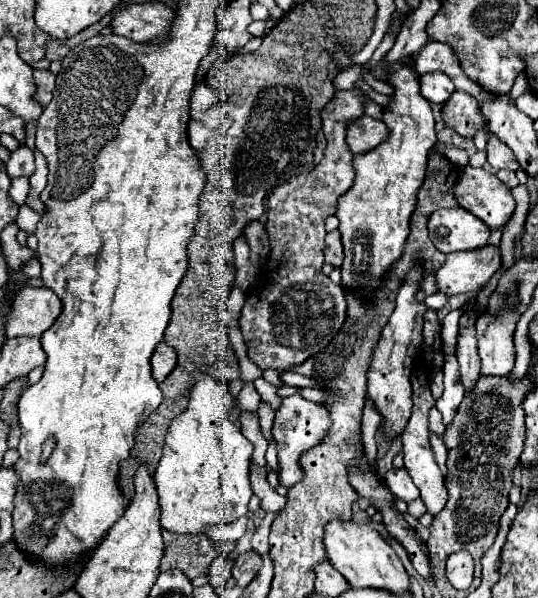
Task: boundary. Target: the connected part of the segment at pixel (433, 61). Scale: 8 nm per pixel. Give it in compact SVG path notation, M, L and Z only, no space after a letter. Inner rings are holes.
M430 41L426 47L422 47L422 51L416 55L414 67L420 75L430 73L430 71L442 71L446 73L454 85L456 90L466 91L475 97L480 103L484 101L492 101L492 95L474 83L472 79L468 79L458 63L458 57L454 55L454 51L446 45L446 43L438 43L438 41Z

